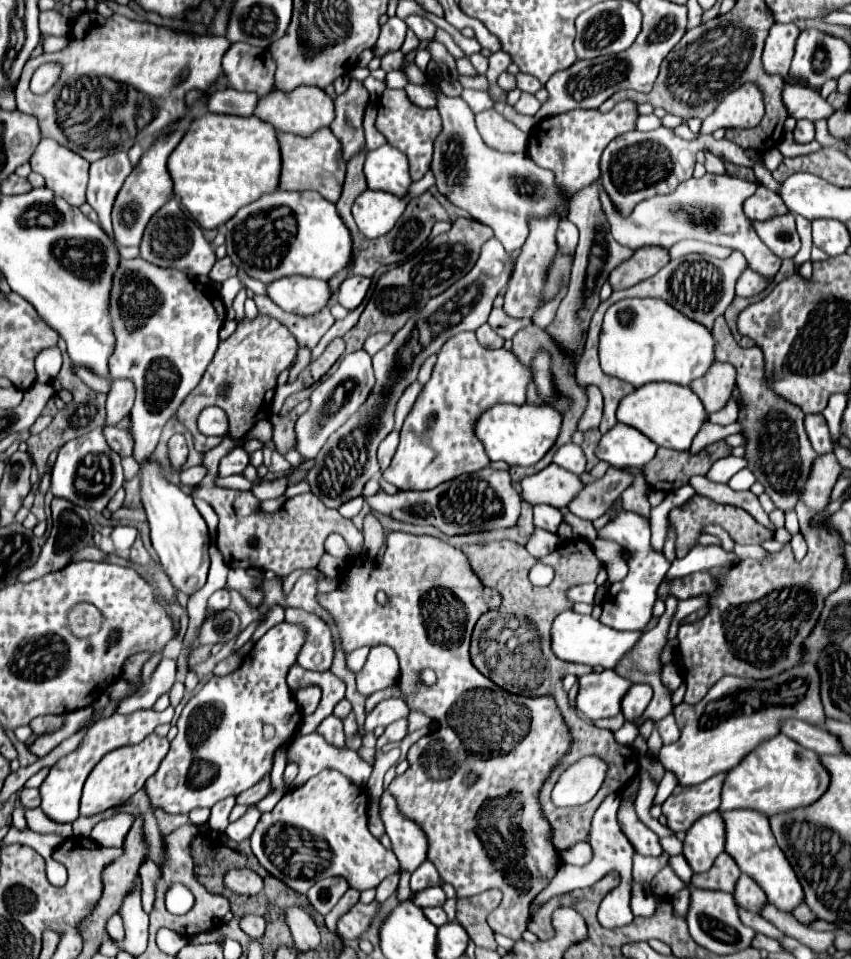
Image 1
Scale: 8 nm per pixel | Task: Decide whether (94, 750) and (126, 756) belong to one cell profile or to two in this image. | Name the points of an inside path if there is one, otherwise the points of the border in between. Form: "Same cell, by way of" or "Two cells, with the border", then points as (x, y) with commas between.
Two cells, with the border (80, 816), (82, 790), (93, 767), (109, 751), (141, 743), (145, 737), (154, 732)

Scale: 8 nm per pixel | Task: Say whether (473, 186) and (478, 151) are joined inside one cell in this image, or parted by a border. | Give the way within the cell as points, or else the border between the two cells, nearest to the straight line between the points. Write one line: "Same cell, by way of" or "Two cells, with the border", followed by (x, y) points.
Same cell, by way of (479, 169)

